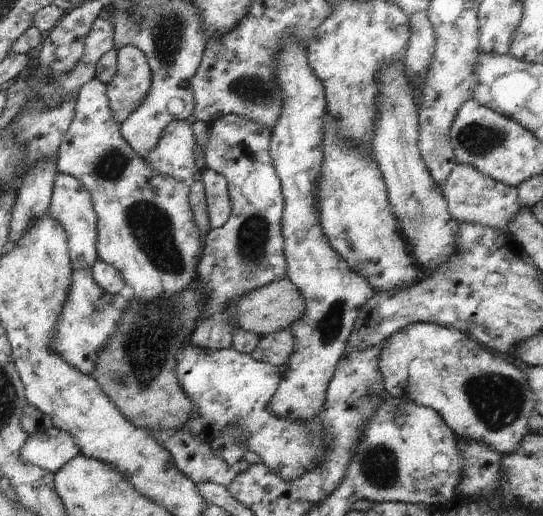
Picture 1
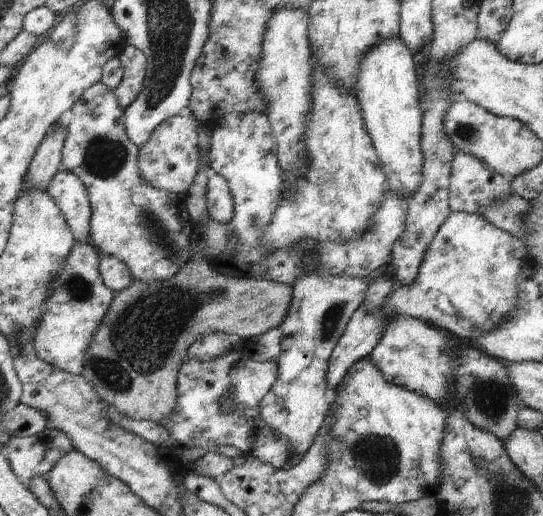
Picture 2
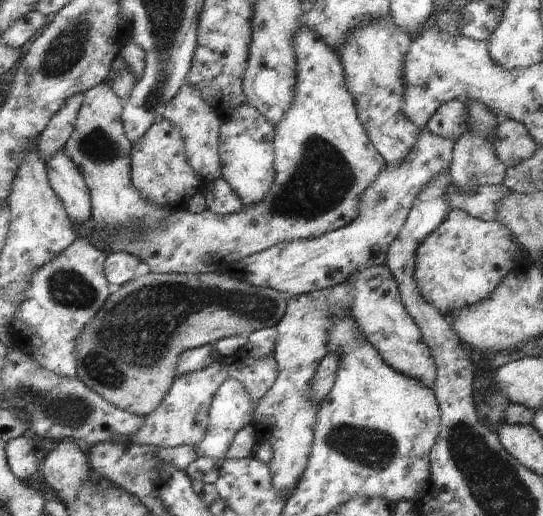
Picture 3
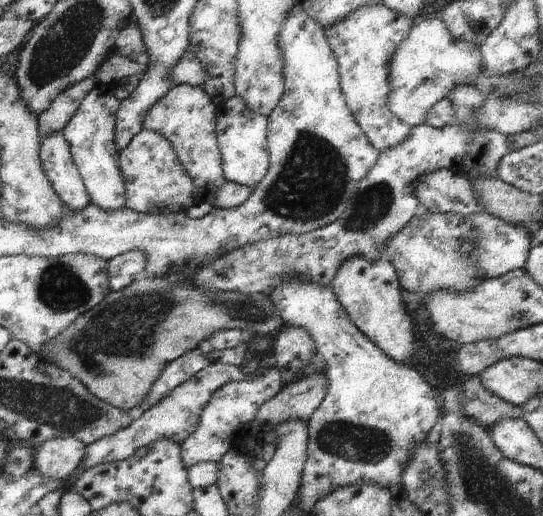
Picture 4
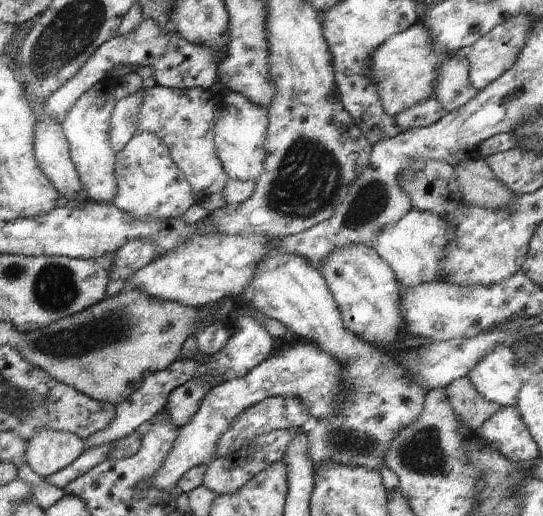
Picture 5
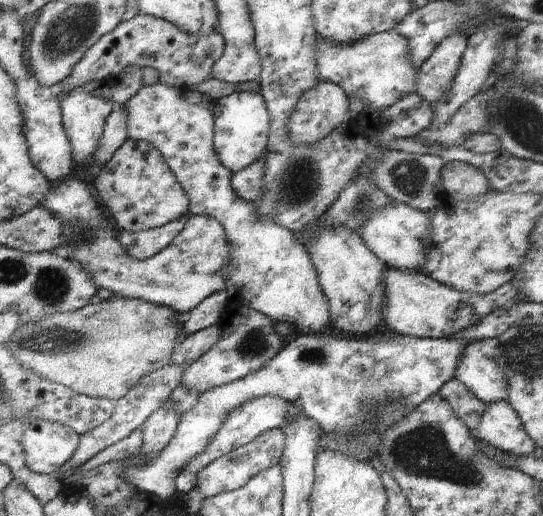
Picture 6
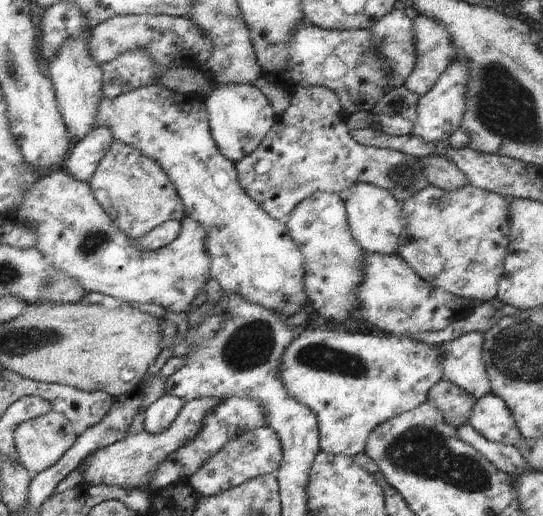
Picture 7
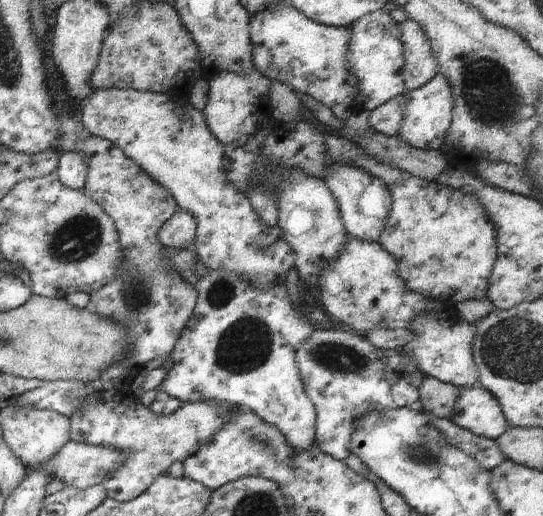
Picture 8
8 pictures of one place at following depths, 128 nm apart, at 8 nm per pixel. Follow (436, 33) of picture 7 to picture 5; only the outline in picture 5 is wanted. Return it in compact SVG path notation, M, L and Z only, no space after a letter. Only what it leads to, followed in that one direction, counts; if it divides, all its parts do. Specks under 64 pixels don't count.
M454 51L448 52L445 56L435 87L435 99L443 104L445 113L448 113L475 98L477 91L469 84L468 64L464 53Z

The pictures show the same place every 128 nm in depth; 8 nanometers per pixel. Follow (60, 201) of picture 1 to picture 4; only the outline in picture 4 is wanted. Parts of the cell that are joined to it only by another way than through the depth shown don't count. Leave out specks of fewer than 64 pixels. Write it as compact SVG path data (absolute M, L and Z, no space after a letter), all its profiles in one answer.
M64 134L42 140L42 160L47 178L62 197L68 210L83 212L92 203L86 182L75 164Z

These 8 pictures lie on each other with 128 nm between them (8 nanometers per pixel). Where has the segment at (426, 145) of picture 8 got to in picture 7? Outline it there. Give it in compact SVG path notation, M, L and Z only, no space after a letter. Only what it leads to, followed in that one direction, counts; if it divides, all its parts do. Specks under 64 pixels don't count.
M455 58L450 66L447 66L432 90L418 101L418 124L412 135L429 143L447 141L461 124L462 116L466 108L465 90L469 82L469 61L461 61Z

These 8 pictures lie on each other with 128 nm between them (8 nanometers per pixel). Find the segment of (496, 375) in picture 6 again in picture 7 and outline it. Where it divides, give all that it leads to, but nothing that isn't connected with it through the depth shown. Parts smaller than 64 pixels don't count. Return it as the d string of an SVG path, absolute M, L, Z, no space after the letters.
M472 331L464 333L457 339L437 345L442 349L442 380L450 381L451 384L457 385L458 388L465 390L470 396L473 396L475 400L491 394L491 384L482 360L483 342L483 334Z

